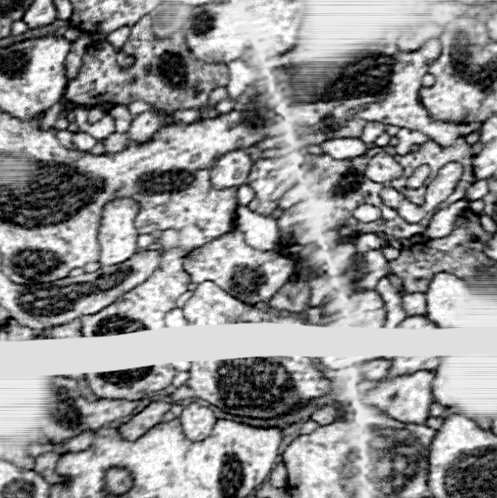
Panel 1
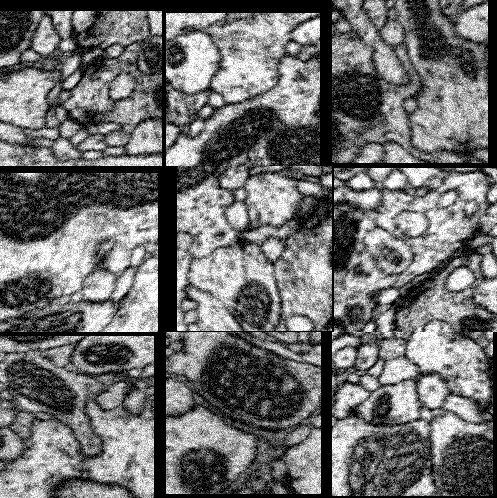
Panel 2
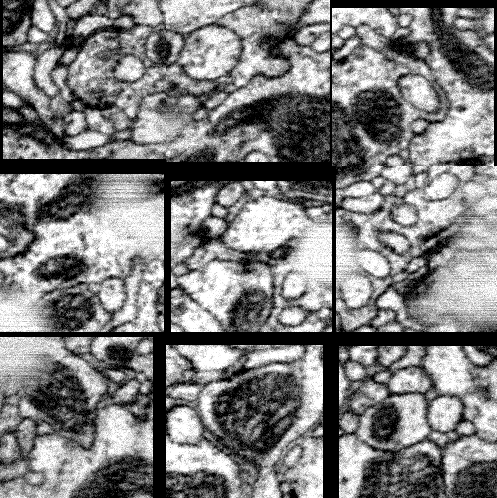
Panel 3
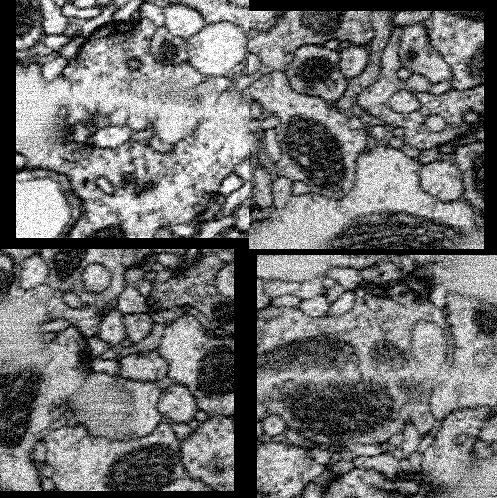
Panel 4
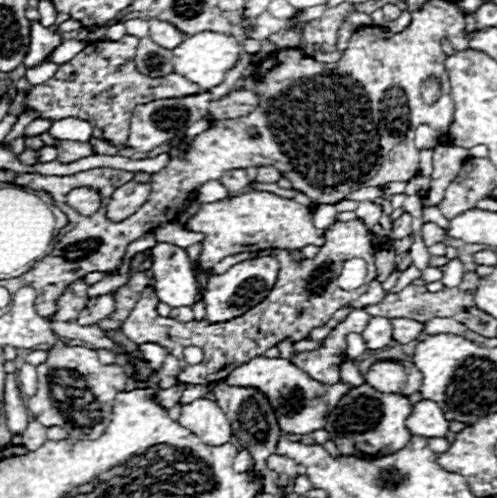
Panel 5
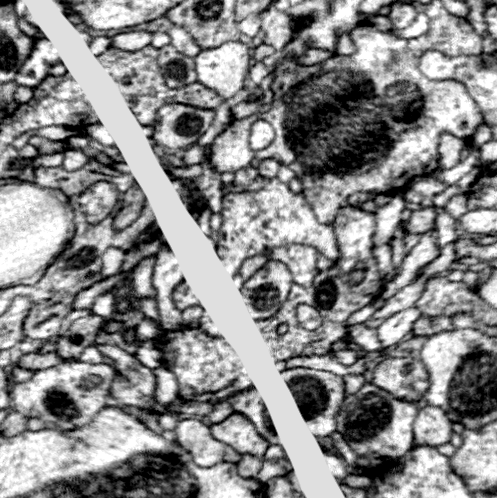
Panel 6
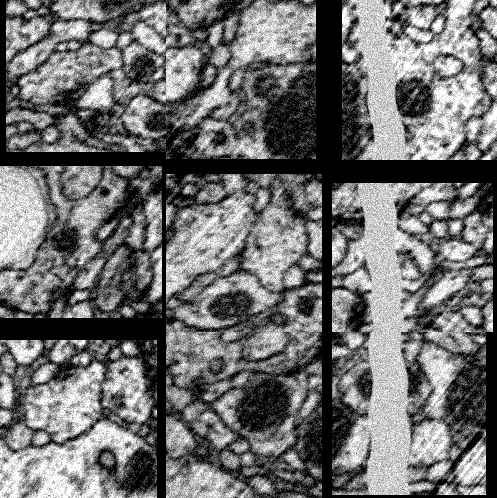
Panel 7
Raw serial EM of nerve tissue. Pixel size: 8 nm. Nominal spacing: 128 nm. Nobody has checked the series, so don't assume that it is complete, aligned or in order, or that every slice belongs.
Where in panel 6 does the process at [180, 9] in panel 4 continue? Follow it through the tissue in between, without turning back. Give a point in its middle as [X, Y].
[183, 42]

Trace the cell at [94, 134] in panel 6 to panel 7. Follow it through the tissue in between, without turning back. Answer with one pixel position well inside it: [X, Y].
[100, 96]

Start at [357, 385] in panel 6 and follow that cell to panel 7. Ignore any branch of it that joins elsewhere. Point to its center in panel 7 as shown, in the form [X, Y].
[311, 405]

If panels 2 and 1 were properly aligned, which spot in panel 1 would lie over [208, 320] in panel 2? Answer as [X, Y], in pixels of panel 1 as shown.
[200, 308]

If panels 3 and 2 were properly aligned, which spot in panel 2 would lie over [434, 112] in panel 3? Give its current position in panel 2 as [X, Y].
[423, 96]

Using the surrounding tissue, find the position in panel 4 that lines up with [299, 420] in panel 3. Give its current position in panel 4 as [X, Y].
[52, 401]

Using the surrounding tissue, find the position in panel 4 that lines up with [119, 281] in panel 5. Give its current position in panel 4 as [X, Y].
[365, 44]

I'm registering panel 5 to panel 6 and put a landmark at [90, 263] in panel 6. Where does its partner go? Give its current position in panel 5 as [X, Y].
[90, 255]

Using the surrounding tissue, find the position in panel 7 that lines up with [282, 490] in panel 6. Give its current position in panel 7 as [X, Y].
[261, 490]

